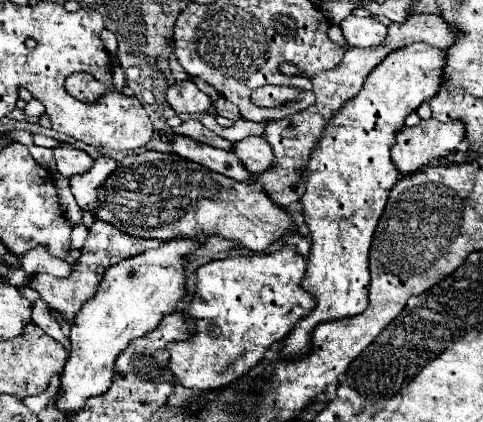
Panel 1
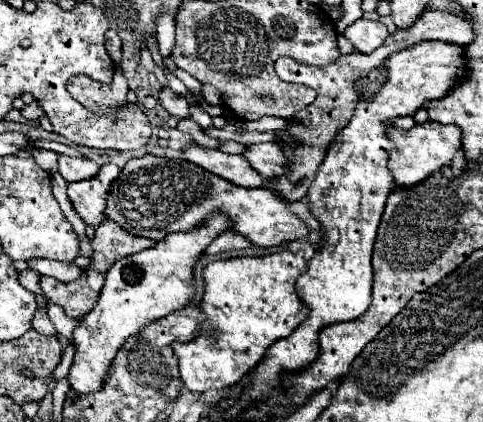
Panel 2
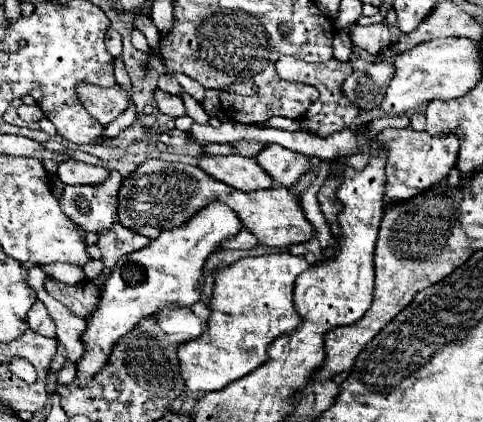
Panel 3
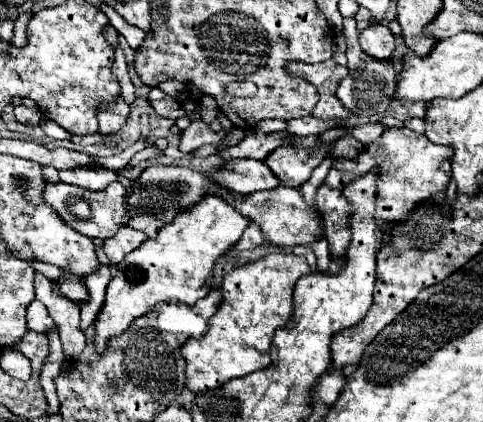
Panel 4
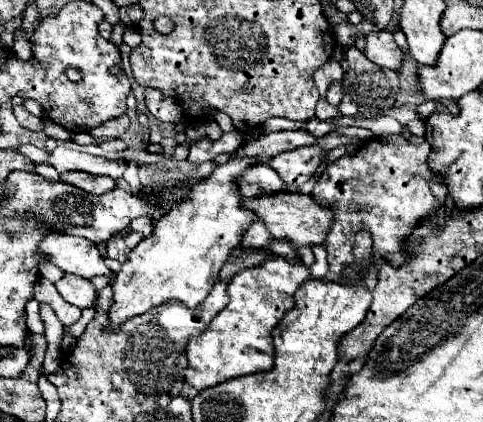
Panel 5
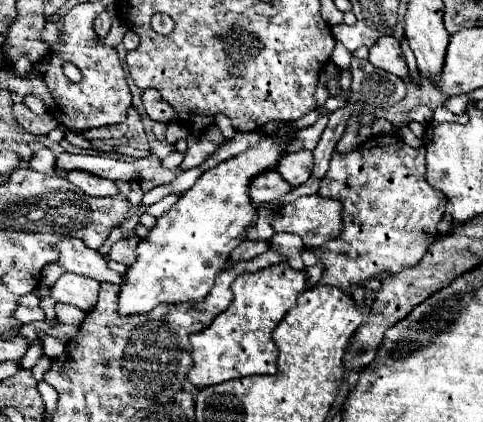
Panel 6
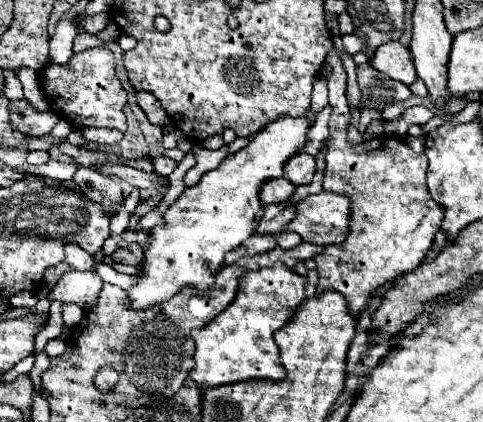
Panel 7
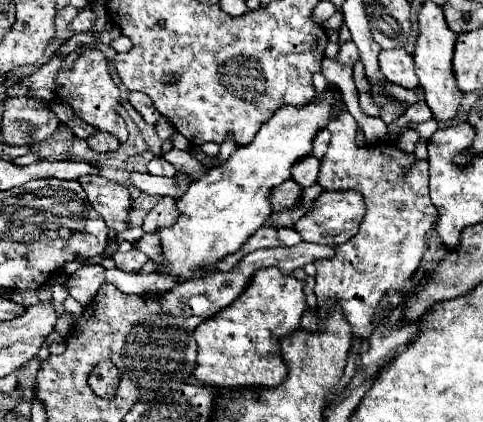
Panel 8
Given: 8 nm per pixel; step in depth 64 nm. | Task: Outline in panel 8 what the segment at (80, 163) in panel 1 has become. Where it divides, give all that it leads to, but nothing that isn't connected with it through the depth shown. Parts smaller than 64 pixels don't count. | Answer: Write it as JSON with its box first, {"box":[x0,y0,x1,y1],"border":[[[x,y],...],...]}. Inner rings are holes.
{"box":[78,175,134,234],"border":[[[99,175],[82,176],[78,181],[86,192],[88,202],[99,212],[100,216],[104,218],[104,222],[106,222],[108,228],[112,228],[116,234],[128,230],[128,226],[130,226],[128,214],[132,212],[132,202],[134,202],[134,200],[132,200],[132,196],[130,196],[130,192],[128,192],[126,186],[120,186],[119,183]]]}

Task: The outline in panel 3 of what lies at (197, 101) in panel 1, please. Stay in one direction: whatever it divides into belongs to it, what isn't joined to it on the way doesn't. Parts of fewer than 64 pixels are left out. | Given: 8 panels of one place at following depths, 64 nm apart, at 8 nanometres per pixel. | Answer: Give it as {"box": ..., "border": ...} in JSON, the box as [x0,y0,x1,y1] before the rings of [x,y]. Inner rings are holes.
{"box":[154,90,186,118],"border":[[[154,90],[154,98],[156,98],[156,106],[162,114],[168,114],[172,118],[178,118],[178,116],[184,116],[186,110],[184,110],[184,104],[182,104],[182,98],[178,96],[172,96],[172,94],[166,94],[162,90]]]}

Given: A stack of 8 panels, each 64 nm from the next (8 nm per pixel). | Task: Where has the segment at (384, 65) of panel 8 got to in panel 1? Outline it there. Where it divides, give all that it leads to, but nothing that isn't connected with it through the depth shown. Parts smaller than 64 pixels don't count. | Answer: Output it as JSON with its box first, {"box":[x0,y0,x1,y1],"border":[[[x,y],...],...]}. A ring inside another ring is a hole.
{"box":[340,14,388,48],"border":[[[354,14],[342,20],[340,28],[342,28],[342,34],[348,46],[356,46],[356,48],[374,48],[384,42],[386,32],[388,32],[388,28],[382,22],[378,22],[376,18],[372,16],[360,18]]]}

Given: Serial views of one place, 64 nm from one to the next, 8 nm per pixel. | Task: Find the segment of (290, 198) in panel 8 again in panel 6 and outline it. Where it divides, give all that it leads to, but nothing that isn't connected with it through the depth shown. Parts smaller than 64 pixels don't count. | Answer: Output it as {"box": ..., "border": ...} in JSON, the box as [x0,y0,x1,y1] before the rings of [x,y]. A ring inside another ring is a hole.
{"box":[250,172,292,206],"border":[[[264,172],[264,174],[256,176],[250,182],[250,186],[252,186],[250,194],[252,194],[256,206],[278,200],[280,196],[284,196],[286,192],[292,190],[292,186],[288,182],[284,182],[278,172]]]}

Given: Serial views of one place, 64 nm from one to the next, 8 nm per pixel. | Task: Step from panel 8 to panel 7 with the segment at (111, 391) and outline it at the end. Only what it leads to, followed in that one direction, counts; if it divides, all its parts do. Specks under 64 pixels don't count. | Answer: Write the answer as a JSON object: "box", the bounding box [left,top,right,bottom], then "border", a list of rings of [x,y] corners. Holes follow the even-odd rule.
{"box":[94,366,118,392],"border":[[[108,366],[100,368],[100,374],[94,376],[94,384],[96,384],[96,388],[100,388],[102,392],[112,390],[112,386],[116,386],[116,380],[118,380],[116,370],[114,370],[114,368],[108,368]]]}

